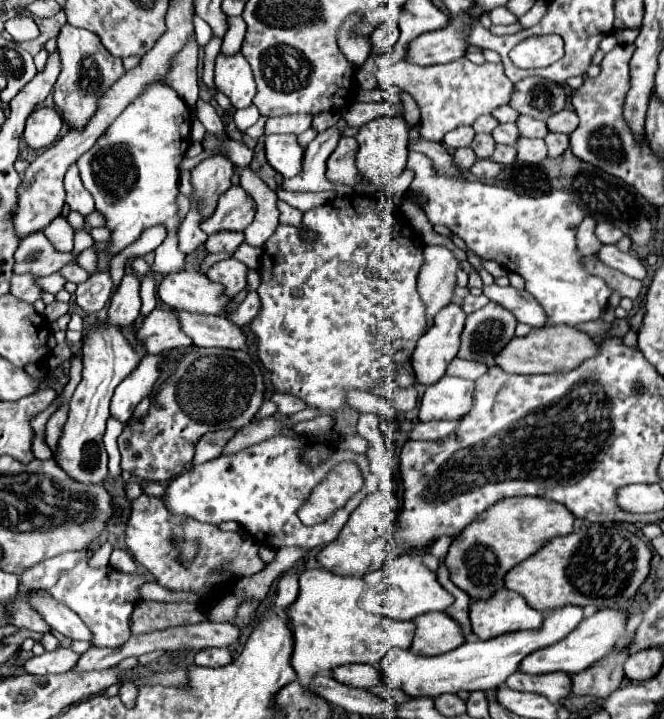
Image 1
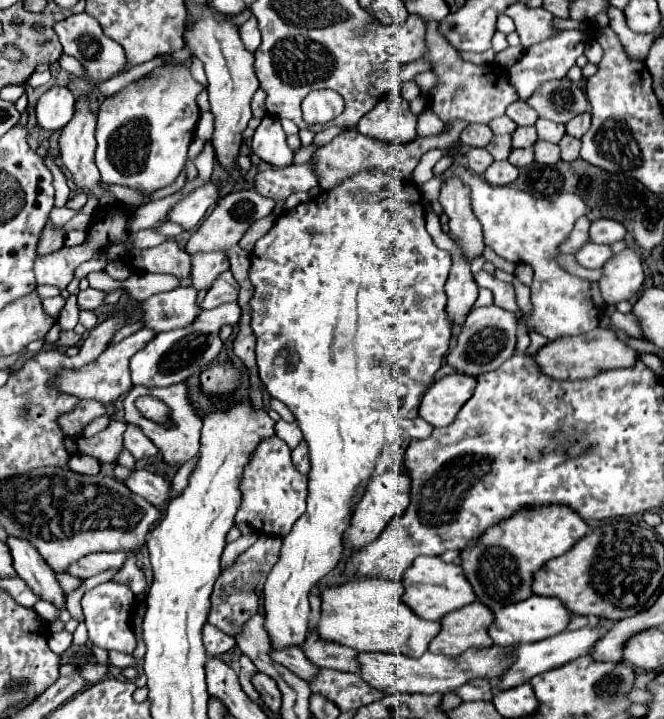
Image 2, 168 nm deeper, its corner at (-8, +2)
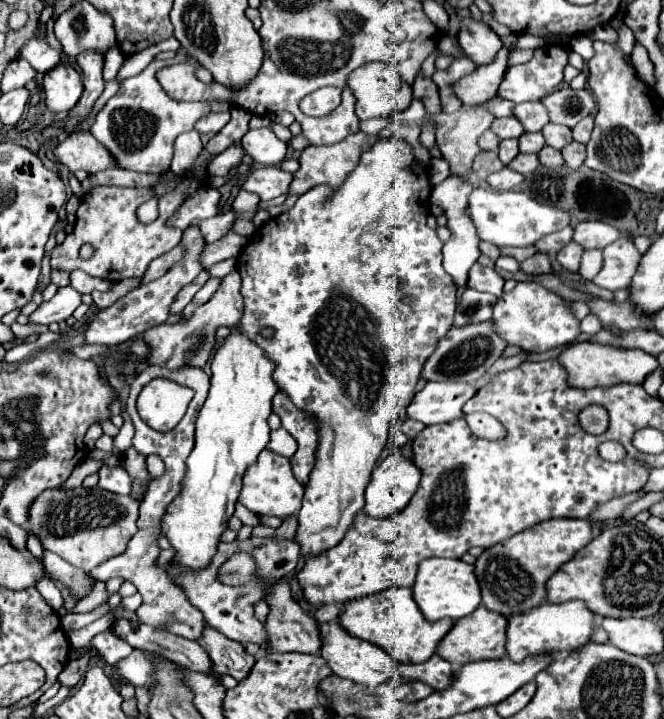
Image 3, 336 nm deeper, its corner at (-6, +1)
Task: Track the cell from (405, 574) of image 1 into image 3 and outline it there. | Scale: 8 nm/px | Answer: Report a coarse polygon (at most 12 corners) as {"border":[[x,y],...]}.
{"border":[[422,561],[412,591],[428,621],[456,621],[482,601],[474,565]]}

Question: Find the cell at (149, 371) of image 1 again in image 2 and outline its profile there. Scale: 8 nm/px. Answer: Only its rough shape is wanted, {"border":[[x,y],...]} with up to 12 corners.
{"border":[[236,302],[160,332],[130,360],[132,386],[172,386],[212,364]]}

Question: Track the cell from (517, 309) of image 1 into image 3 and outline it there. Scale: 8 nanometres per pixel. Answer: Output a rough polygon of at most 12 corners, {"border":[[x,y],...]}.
{"border":[[476,263],[468,273],[472,289],[500,297],[504,279]]}

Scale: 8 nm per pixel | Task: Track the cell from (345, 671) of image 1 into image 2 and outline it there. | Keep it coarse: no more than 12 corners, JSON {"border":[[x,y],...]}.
{"border":[[306,638],[306,658],[318,668],[356,672],[356,650]]}

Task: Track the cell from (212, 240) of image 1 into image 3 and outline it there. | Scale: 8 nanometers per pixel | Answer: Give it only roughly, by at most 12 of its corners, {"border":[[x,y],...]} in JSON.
{"border":[[202,271],[190,285],[182,287],[170,313],[180,313],[198,289],[208,281]]}

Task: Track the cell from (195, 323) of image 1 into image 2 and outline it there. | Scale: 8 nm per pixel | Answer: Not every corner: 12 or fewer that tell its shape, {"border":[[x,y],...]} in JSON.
{"border":[[178,286],[140,304],[146,328],[196,322],[198,290]]}

